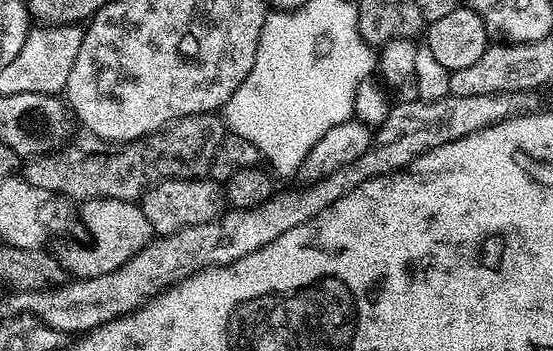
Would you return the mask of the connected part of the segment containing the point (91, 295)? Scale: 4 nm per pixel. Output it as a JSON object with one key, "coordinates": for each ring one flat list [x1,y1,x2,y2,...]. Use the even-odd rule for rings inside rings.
{"coordinates":[[499,92,474,94,471,98,449,94,437,100,417,98,393,103,388,117,375,129,372,145,366,154,362,154,362,158,354,158,354,162,342,166,342,170,334,170,334,174,326,174,321,180,300,186,304,188,294,192,277,191,257,208,228,210,202,226,190,226,169,236,153,239,141,252,134,254,130,262,118,266,118,270,110,270,110,274,98,274,98,278,85,280,72,278,60,287,43,291,21,291,19,307,29,310,65,334,83,334,101,328,111,320,119,320,144,307,152,297,159,296,173,284,190,278,196,272,224,268,246,254,254,254,262,246,274,242,274,238,282,238,286,230,294,230,294,226,310,222,310,218,322,214,326,206,334,206,338,198,350,194,350,190,362,186,362,182,397,172,414,162,414,158,438,146,446,146,446,142,466,138,486,126,494,126,515,116,527,116,534,108,532,98,532,92]]}

